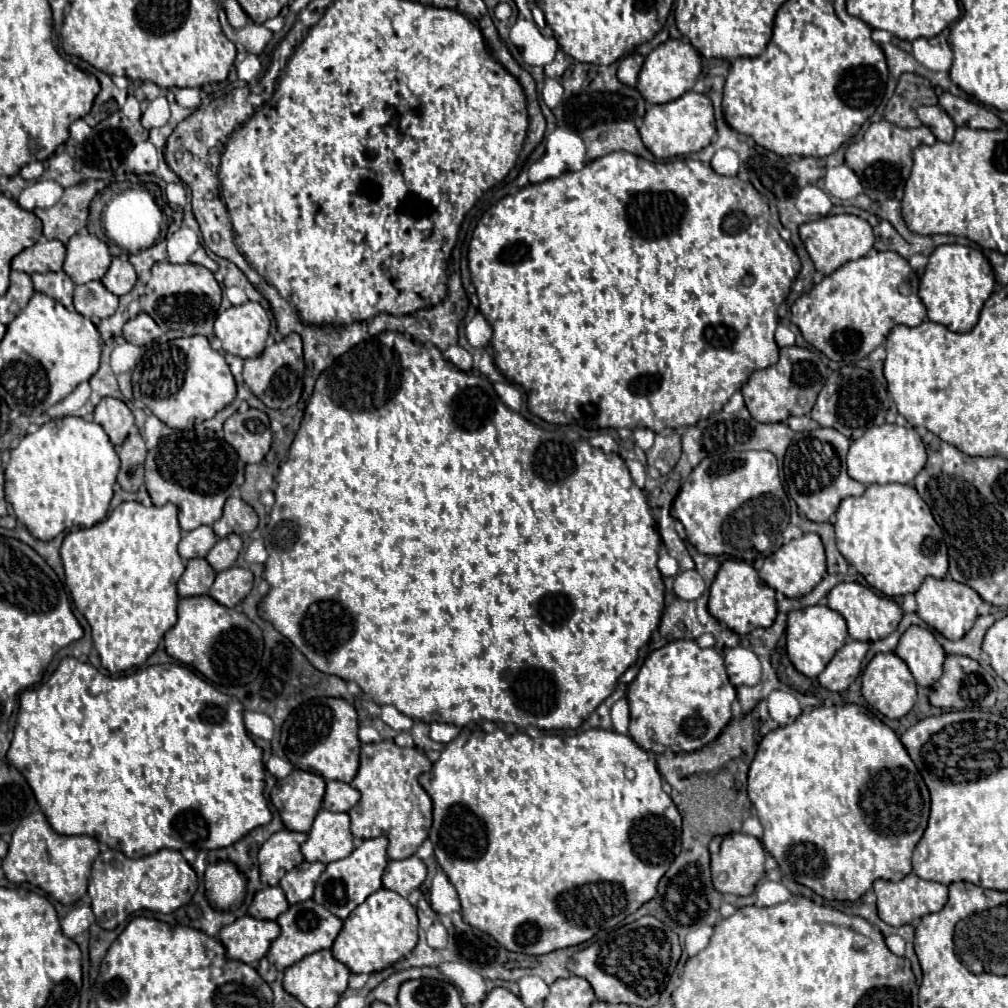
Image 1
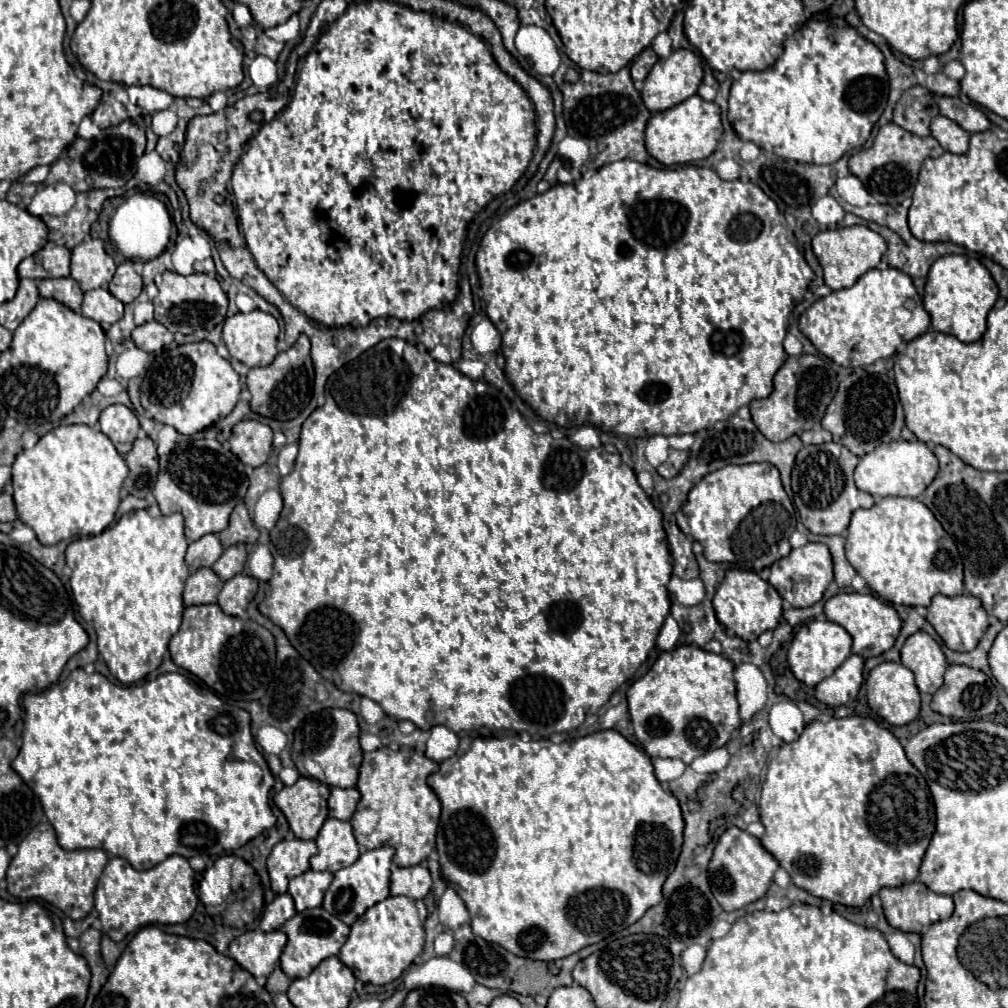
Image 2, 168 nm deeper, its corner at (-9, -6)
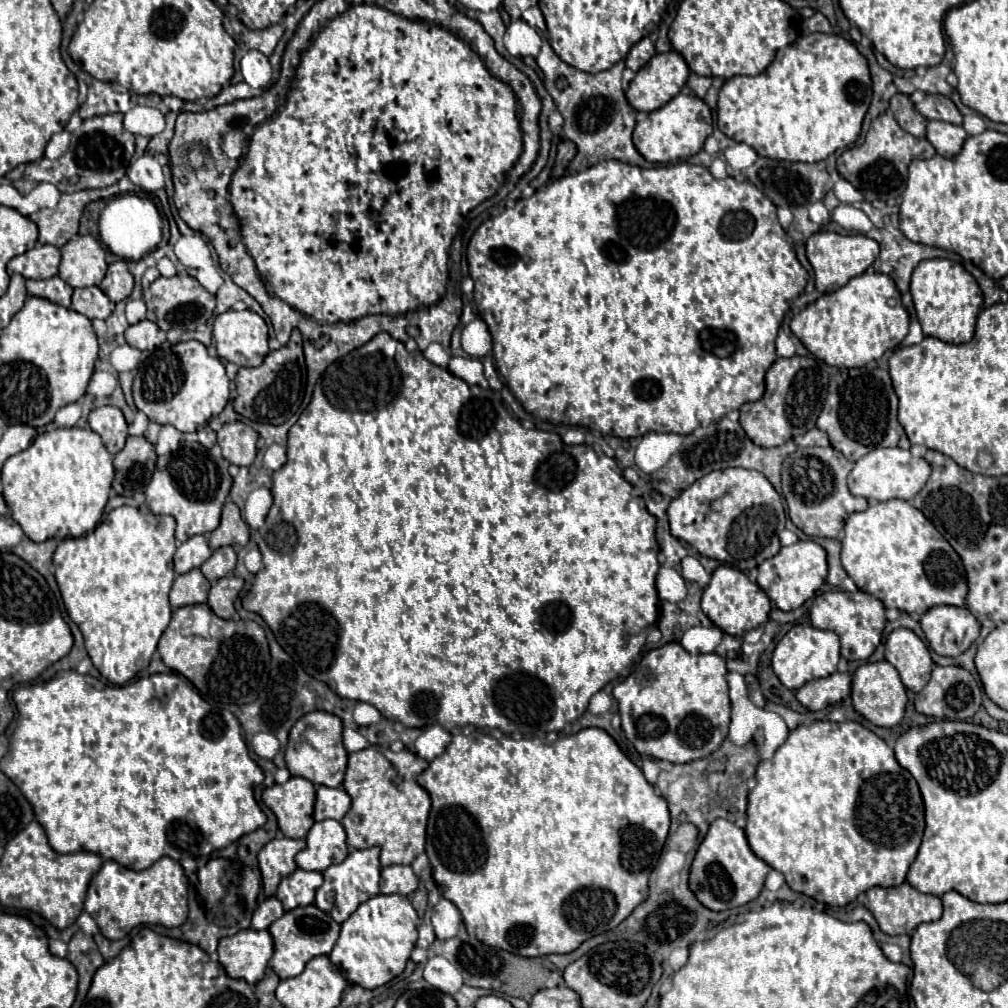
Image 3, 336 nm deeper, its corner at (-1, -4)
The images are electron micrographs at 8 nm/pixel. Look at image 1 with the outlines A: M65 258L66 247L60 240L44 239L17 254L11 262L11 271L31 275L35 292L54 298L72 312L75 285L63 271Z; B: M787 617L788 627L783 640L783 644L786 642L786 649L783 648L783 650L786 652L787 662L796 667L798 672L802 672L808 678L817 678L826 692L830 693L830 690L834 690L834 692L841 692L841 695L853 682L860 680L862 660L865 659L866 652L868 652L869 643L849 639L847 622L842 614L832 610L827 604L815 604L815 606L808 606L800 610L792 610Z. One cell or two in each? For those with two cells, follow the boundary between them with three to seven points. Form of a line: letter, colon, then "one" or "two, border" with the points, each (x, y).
A: two, border (62, 271), (34, 272), (31, 275)
B: two, border (848, 638), (827, 662), (817, 677)

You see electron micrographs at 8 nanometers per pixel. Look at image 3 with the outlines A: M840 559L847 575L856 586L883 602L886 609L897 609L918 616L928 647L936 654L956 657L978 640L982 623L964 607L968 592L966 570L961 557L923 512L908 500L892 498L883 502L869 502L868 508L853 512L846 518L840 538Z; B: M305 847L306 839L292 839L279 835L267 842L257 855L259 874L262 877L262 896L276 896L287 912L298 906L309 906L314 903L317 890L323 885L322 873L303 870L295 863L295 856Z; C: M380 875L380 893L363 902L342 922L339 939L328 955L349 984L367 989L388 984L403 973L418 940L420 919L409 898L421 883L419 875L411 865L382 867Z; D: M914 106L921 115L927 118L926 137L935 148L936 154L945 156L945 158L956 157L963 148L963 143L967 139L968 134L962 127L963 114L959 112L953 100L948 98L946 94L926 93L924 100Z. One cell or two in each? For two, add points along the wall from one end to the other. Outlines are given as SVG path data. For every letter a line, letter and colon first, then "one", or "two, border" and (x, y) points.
A: two, border (963, 606), (950, 604), (933, 605), (919, 617)
B: two, border (297, 866), (279, 882), (275, 890), (276, 895)
C: two, border (379, 893), (400, 893), (408, 898)
D: two, border (928, 121), (930, 119), (937, 119), (961, 126)

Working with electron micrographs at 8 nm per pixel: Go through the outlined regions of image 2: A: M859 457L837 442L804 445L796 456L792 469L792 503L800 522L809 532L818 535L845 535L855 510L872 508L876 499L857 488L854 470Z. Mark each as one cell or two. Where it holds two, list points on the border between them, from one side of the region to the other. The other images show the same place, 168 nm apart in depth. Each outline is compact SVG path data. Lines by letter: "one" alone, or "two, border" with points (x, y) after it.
A: one

